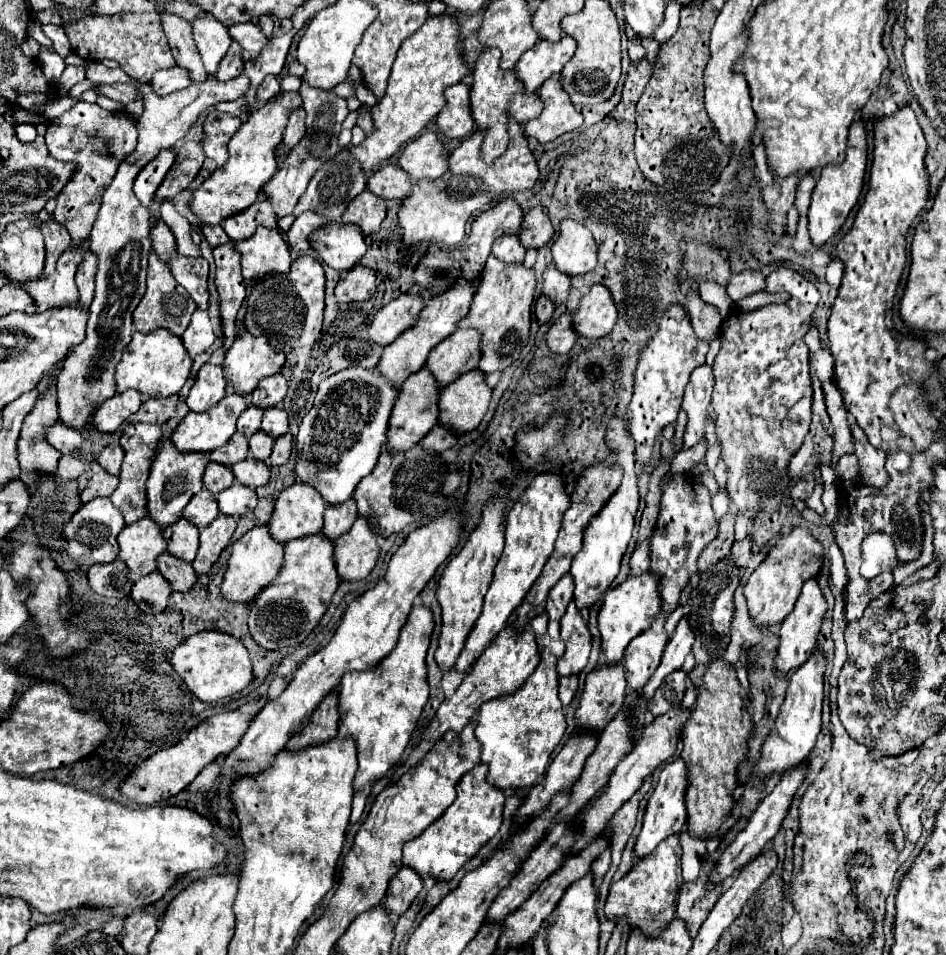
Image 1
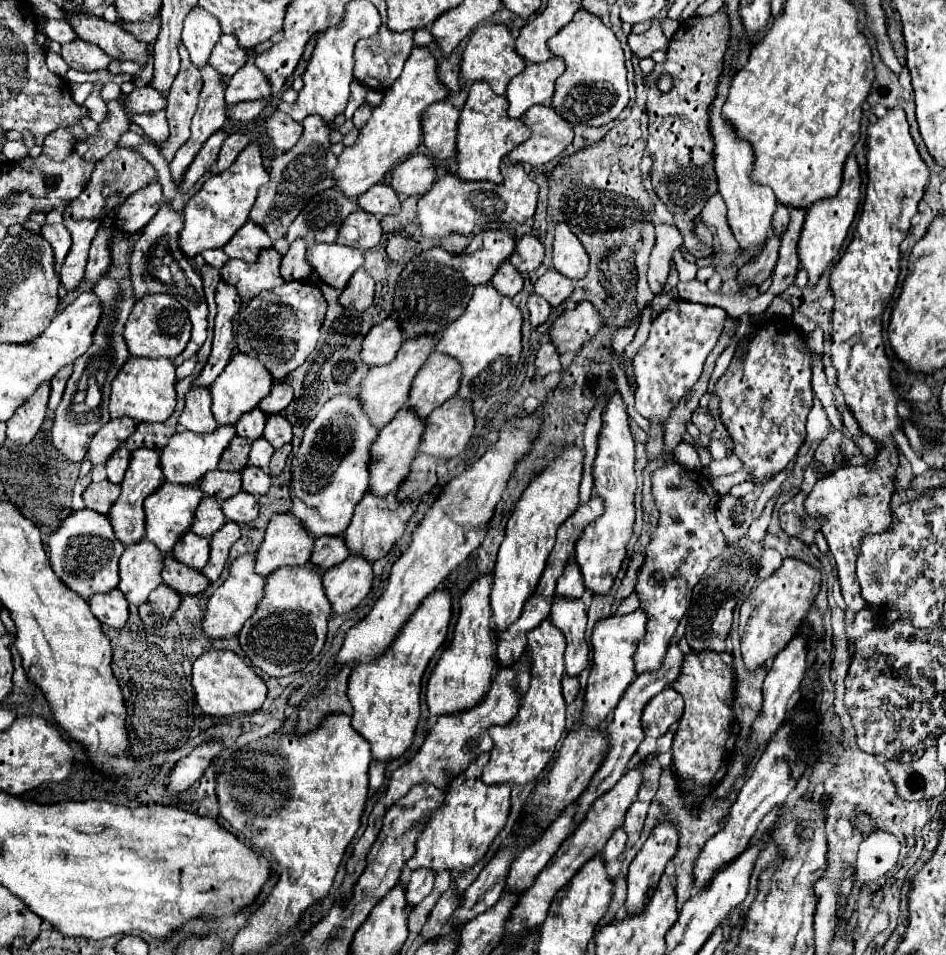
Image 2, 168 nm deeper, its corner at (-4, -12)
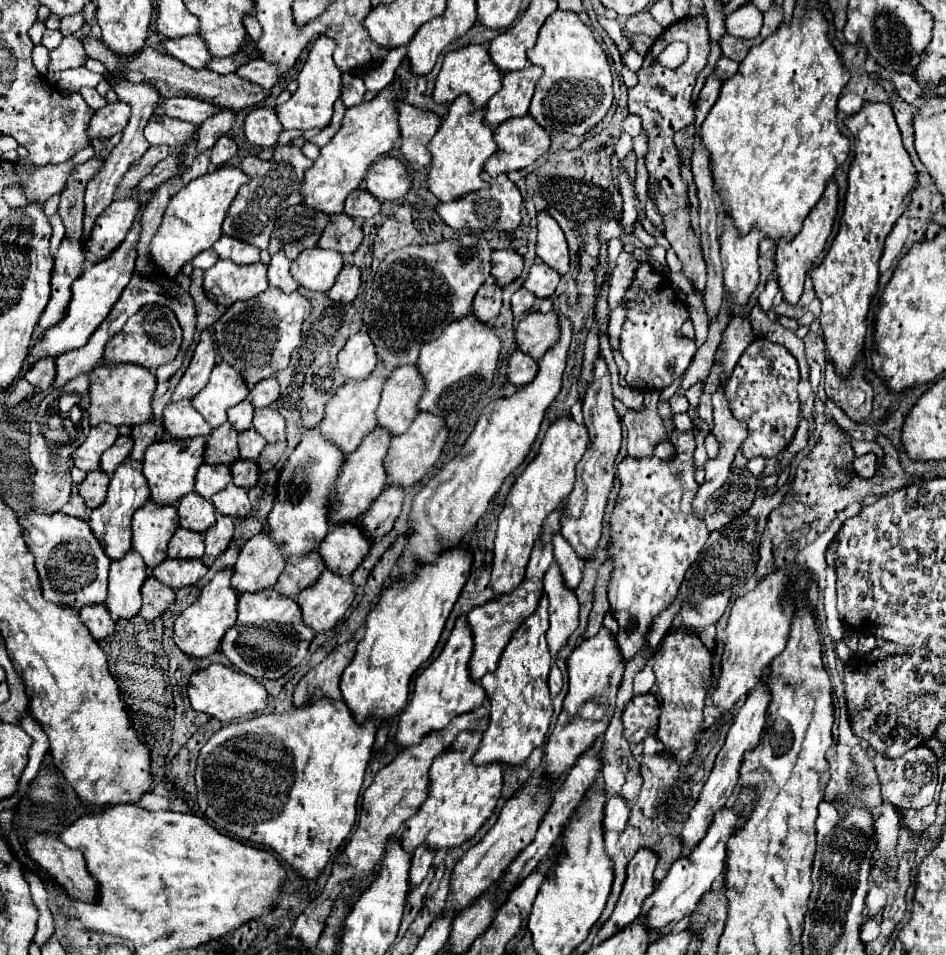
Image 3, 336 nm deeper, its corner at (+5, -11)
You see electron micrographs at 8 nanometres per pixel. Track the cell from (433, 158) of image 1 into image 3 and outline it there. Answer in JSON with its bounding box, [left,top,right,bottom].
[365,156,413,200]

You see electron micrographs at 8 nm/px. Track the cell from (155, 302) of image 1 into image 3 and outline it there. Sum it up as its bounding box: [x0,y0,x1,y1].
[103,306,181,370]

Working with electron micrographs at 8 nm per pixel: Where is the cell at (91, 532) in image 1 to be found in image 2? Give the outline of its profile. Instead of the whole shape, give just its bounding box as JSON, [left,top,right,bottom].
[48,509,124,599]

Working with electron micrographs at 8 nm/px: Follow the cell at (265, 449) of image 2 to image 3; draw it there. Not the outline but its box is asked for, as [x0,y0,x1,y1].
[239,428,265,460]

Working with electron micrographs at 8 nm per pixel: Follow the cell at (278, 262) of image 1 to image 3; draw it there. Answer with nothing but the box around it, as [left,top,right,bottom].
[203,260,269,306]

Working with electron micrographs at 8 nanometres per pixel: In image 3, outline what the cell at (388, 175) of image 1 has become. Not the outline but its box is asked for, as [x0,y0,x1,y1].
[345,190,381,218]

